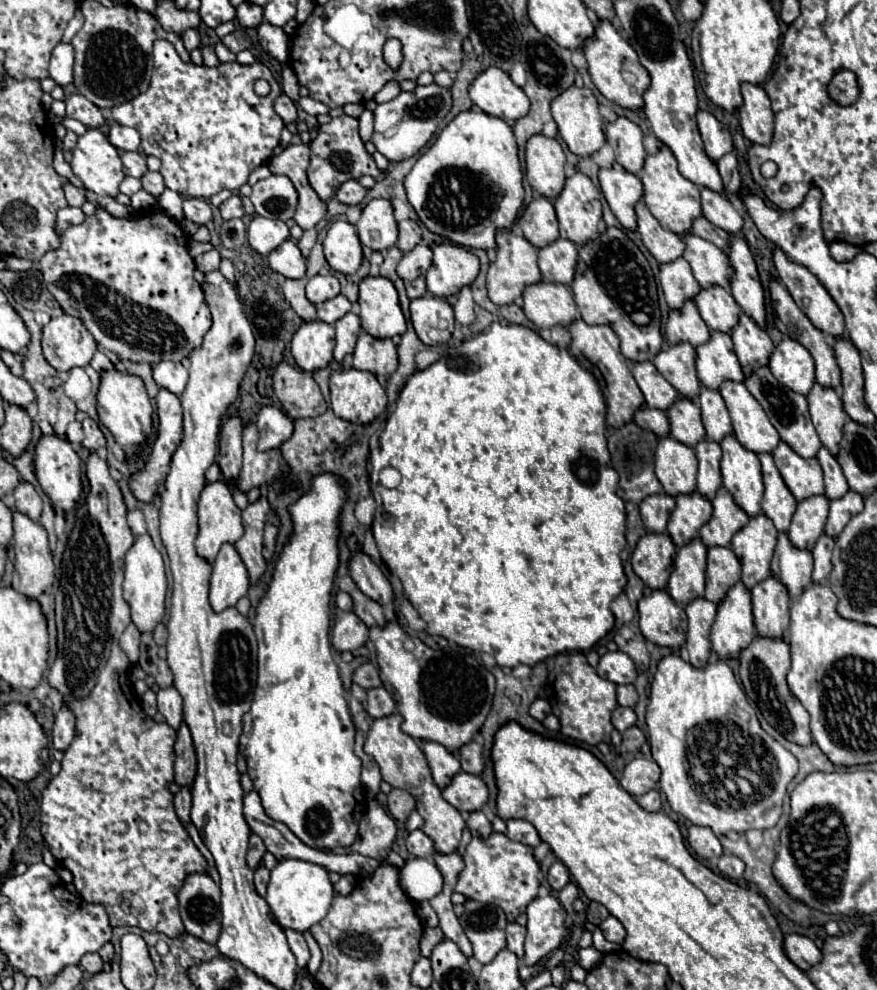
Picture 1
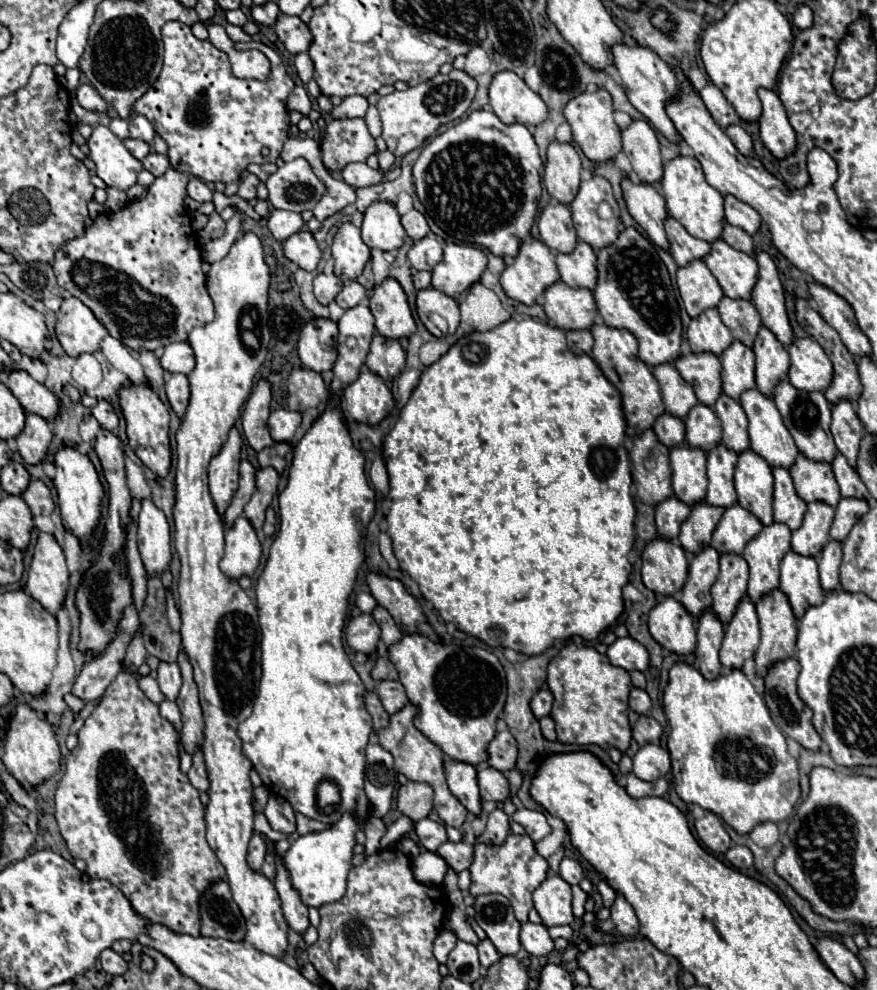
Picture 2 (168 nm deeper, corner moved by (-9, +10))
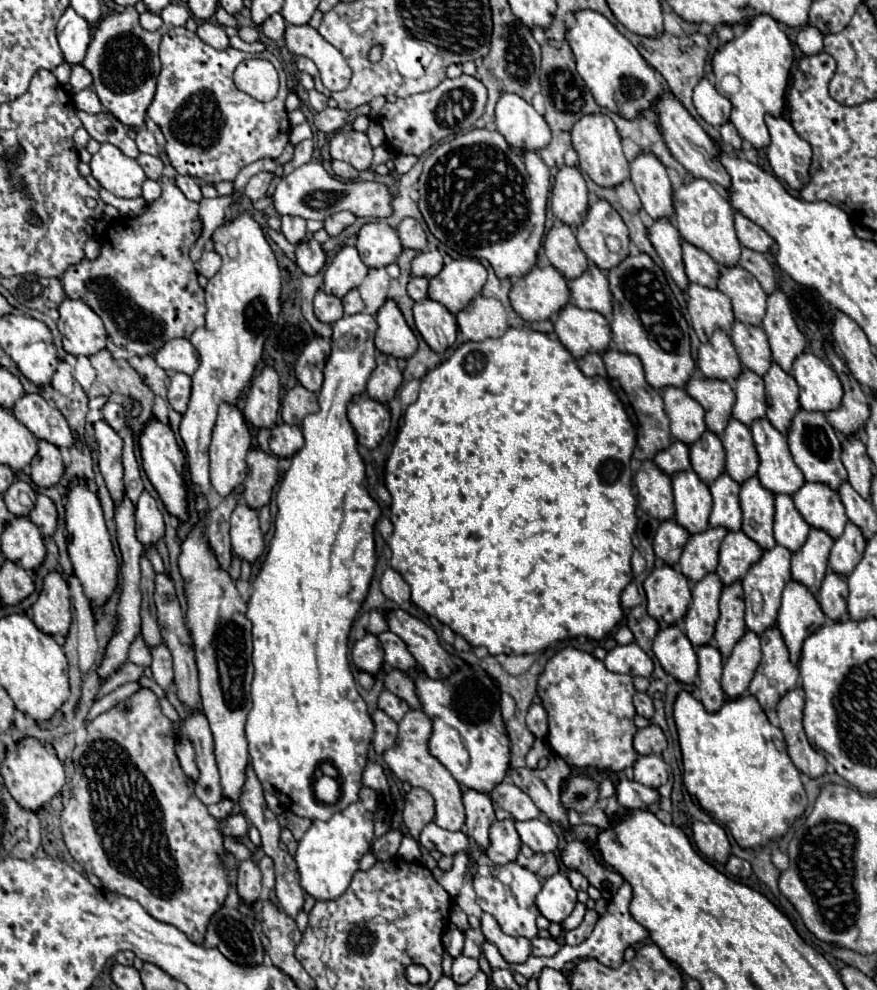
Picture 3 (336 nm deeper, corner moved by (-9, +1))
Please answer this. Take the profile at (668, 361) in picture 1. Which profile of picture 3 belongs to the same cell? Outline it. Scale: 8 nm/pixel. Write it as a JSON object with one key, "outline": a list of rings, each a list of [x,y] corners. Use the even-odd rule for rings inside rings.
{"outline":[[[690,377],[690,381],[686,383],[684,389],[692,399],[696,399],[704,407],[706,427],[712,433],[722,435],[722,431],[732,415],[732,405],[736,401],[734,389],[730,387],[730,383],[726,383],[722,379]]]}

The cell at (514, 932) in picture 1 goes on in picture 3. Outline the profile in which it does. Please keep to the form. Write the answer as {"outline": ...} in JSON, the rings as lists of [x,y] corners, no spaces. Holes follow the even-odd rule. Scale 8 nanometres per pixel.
{"outline":[[[542,937],[532,939],[532,955],[534,957],[552,957],[558,953],[558,949],[560,949],[560,945],[554,939],[542,939]]]}

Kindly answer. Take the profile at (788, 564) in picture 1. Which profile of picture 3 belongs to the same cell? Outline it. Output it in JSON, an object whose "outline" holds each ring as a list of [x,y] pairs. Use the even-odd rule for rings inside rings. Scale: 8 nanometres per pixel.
{"outline":[[[788,581],[782,593],[782,607],[778,611],[778,627],[790,651],[792,663],[798,663],[800,645],[814,627],[826,623],[816,595],[798,581]]]}

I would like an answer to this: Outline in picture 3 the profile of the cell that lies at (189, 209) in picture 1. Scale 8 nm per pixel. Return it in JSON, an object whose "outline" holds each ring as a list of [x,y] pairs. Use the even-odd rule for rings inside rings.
{"outline":[[[174,175],[174,181],[176,185],[180,187],[180,191],[190,199],[190,201],[200,201],[202,199],[202,193],[200,193],[200,185],[196,183],[196,179],[188,177],[188,175]]]}

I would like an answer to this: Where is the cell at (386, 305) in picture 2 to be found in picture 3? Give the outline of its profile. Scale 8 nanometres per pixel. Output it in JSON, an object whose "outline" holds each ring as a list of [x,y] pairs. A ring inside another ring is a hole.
{"outline":[[[386,299],[386,303],[380,307],[380,311],[376,313],[376,323],[378,323],[376,331],[378,351],[402,359],[414,355],[414,351],[418,349],[416,335],[412,333],[412,329],[404,321],[404,315],[400,313],[398,305],[392,299]]]}

